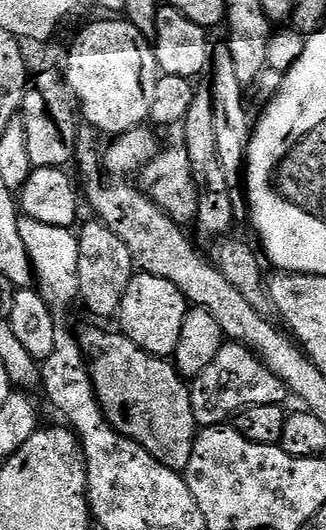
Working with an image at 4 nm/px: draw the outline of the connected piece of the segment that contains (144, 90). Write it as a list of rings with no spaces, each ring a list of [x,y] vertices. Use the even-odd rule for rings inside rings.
[[[112,16],[109,22],[92,22],[76,39],[72,42],[72,47],[68,50],[68,70],[66,77],[68,86],[76,94],[76,101],[82,111],[82,118],[88,122],[101,135],[119,136],[125,134],[127,130],[135,130],[143,127],[152,117],[152,105],[155,102],[155,89],[161,78],[162,71],[153,43],[134,28],[126,20]]]

